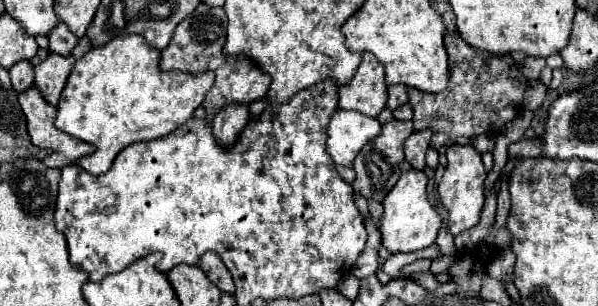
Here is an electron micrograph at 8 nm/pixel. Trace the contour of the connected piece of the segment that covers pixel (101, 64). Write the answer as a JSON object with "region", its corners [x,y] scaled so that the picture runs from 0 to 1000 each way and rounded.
{"region":[[[212,114],[172,154],[159,154],[125,199],[95,343],[92,415],[159,474],[152,507],[125,526],[129,546],[156,572],[179,565],[206,480],[226,461],[266,454],[319,389],[353,291],[360,245],[276,239],[266,225],[266,180],[269,173],[253,160],[236,114]]]}

